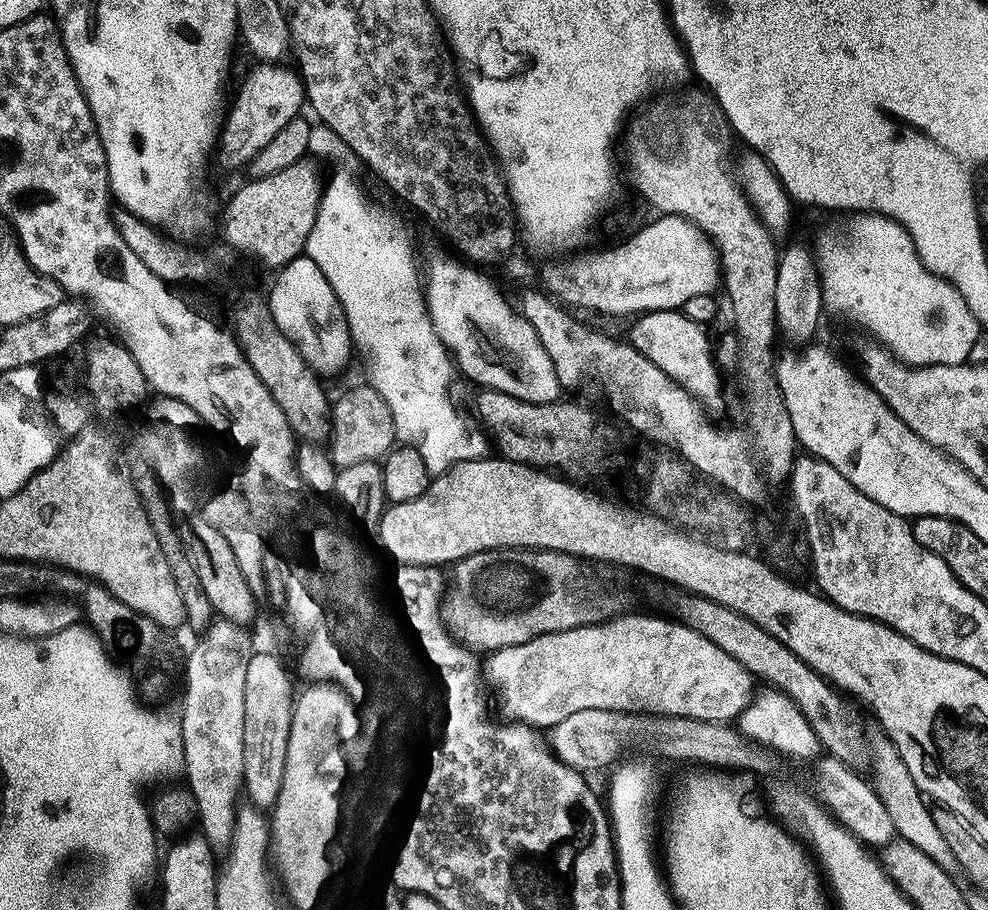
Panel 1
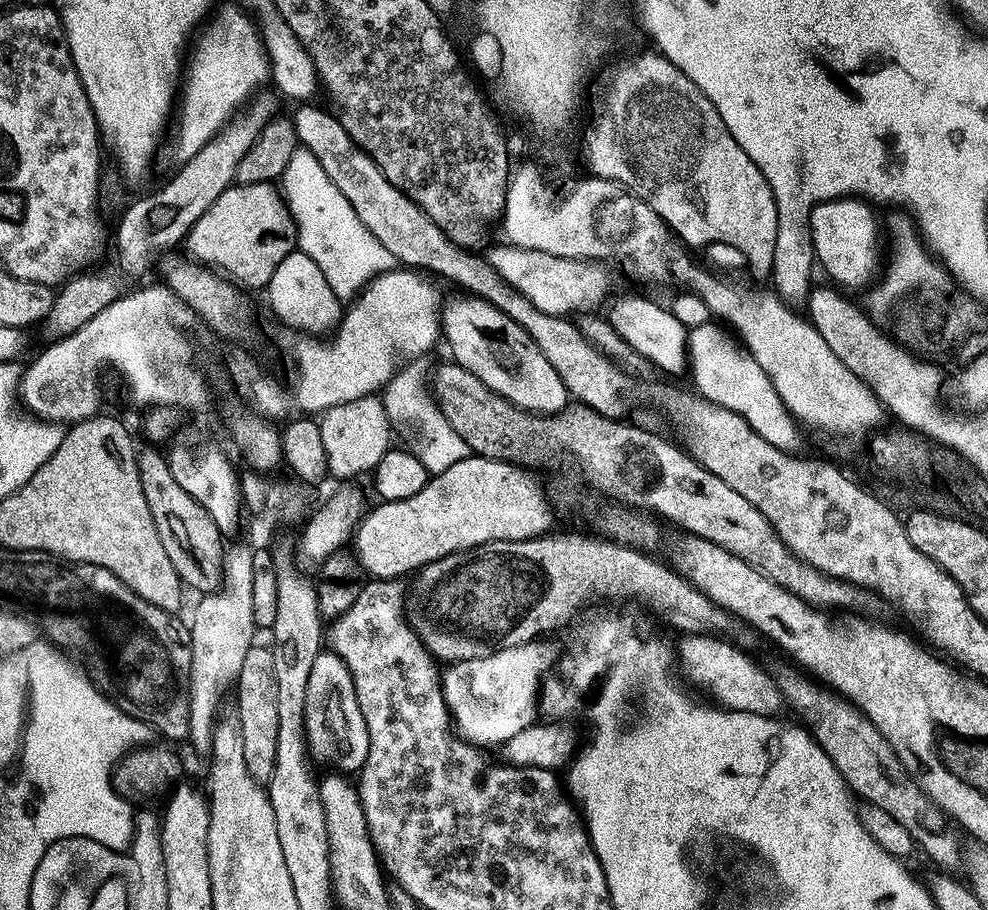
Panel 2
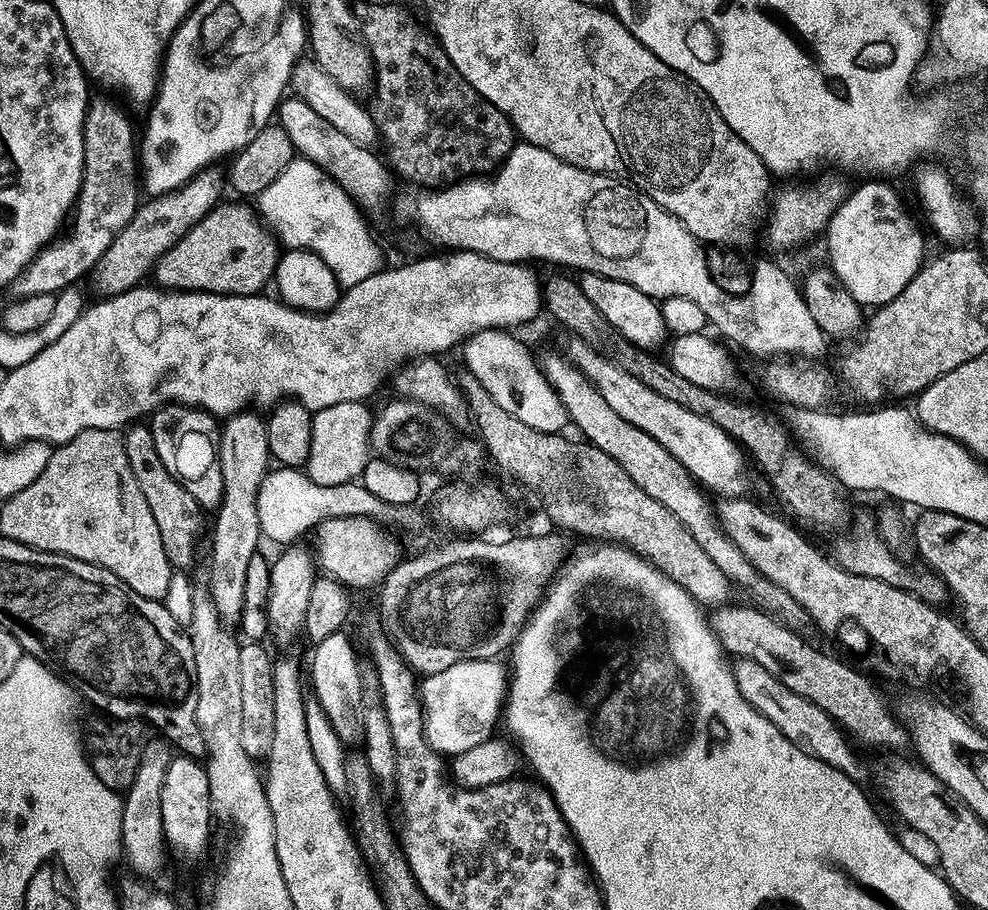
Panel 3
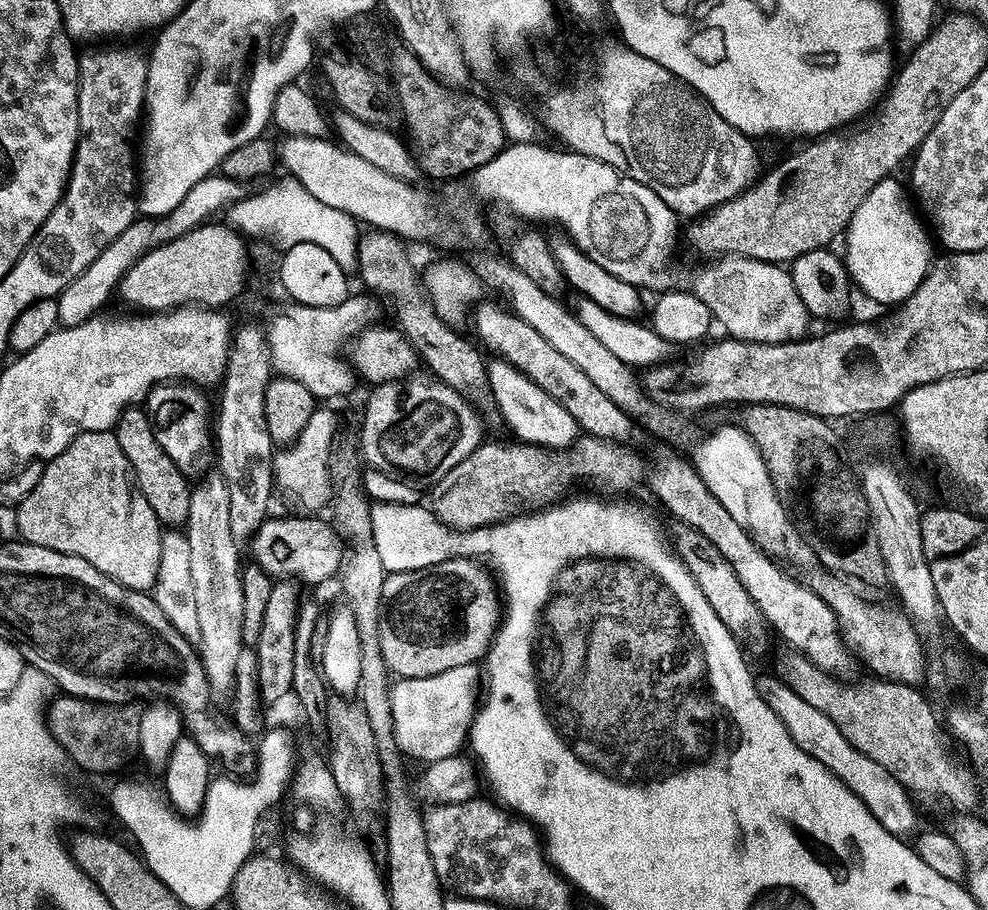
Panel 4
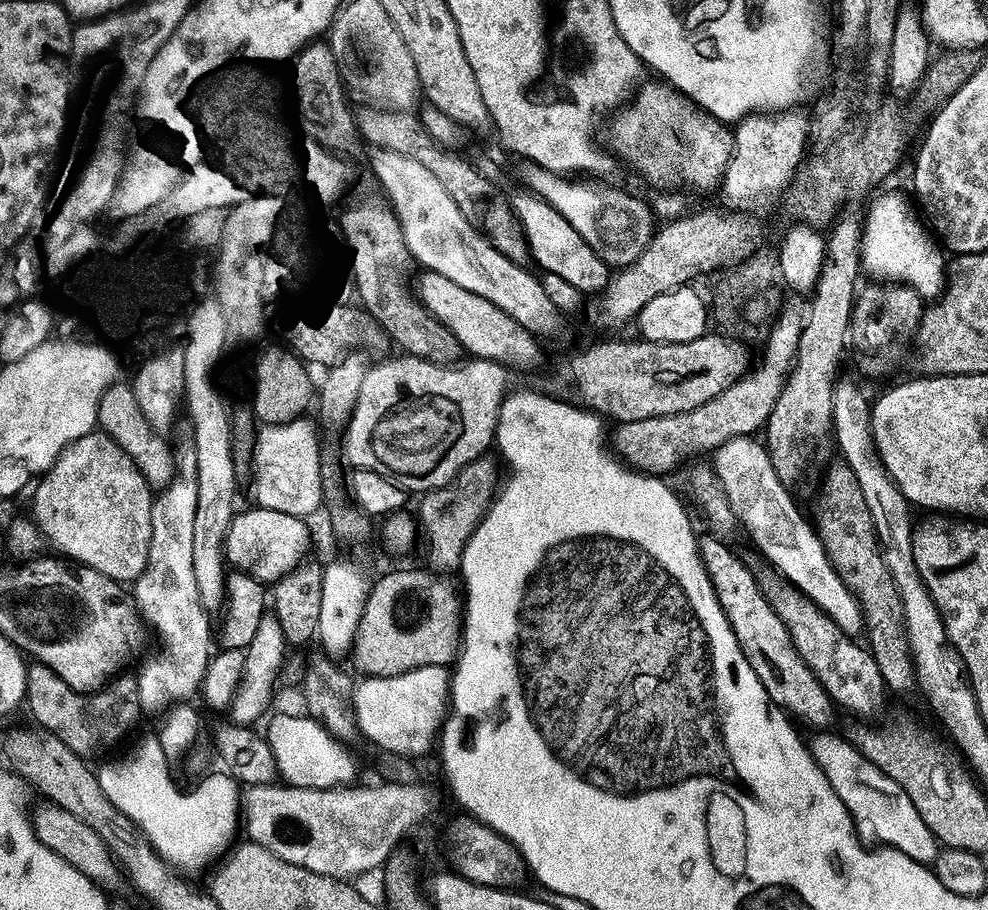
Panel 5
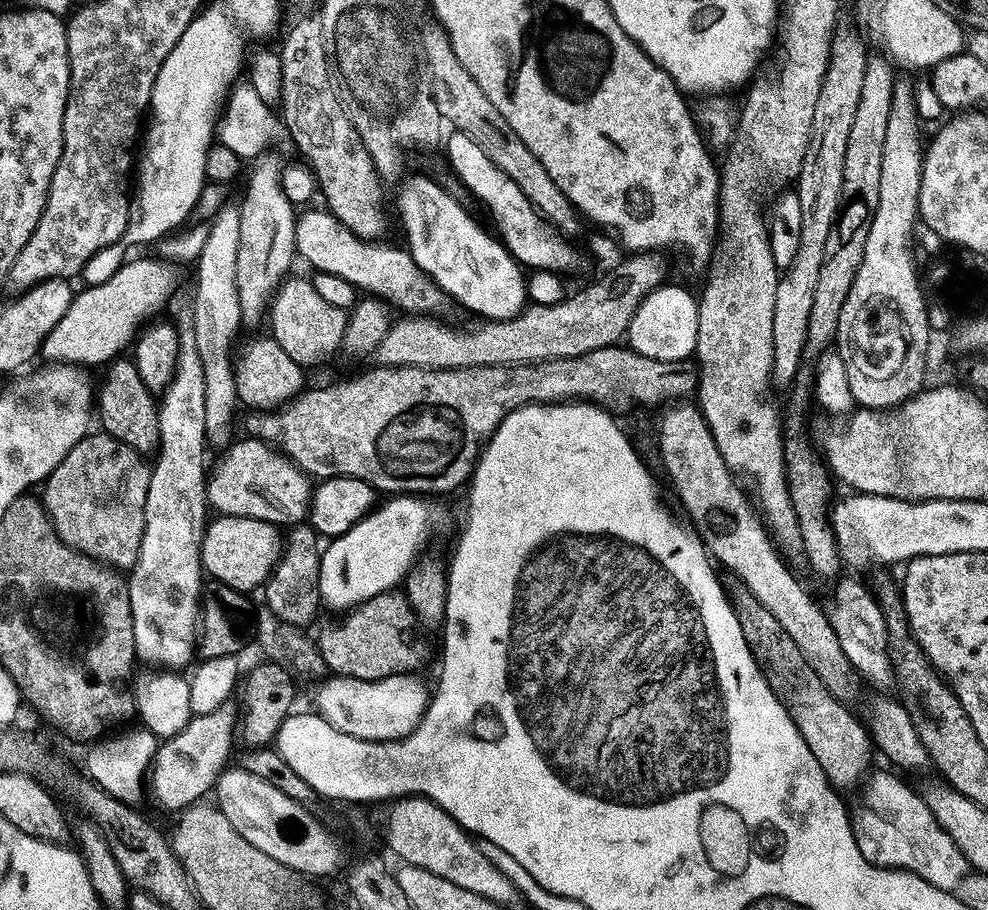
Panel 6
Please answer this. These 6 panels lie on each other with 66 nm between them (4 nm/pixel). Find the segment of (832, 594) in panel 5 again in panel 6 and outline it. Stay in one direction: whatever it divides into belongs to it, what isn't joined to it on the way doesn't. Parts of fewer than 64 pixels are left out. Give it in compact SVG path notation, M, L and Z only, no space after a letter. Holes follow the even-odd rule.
M852 580L842 581L836 588L836 597L832 600L830 619L842 654L850 658L850 662L861 677L868 679L869 676L880 690L888 690L891 684L893 687L894 665L888 651L888 631L884 611L881 610L880 602L875 595Z

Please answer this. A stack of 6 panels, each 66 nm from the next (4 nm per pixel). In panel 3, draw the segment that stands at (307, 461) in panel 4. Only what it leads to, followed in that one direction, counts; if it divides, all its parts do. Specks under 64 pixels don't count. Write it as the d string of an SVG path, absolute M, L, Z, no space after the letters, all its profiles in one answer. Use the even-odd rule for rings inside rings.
M365 401L346 402L339 403L336 406L324 407L322 410L313 413L312 428L311 428L311 453L308 455L308 463L306 465L306 473L311 480L324 486L334 486L338 484L344 484L359 479L365 470L368 462L372 458L371 451L371 434L372 434L372 417L374 415L373 409L368 408L368 404Z

